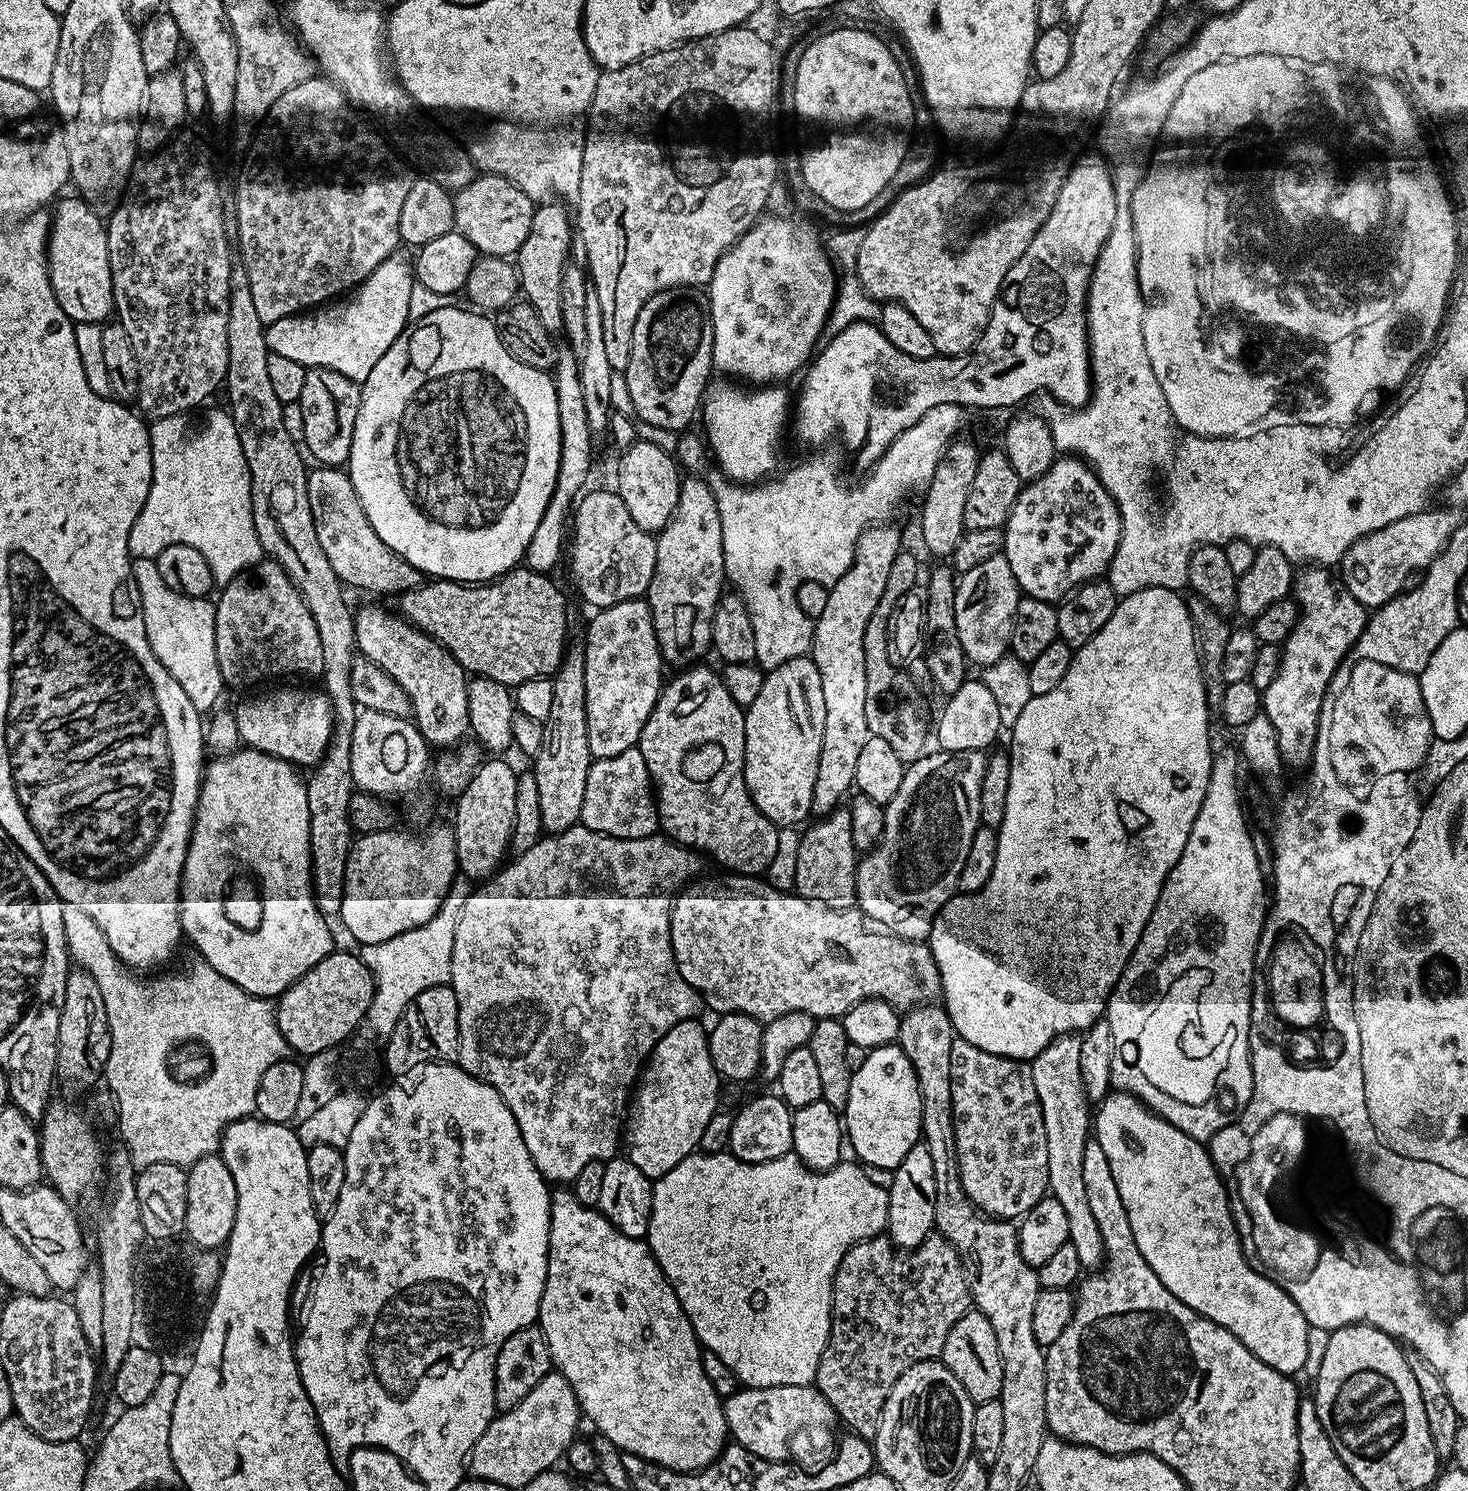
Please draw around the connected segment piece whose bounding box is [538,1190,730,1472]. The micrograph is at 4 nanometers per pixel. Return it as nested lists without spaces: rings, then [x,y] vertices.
[[[571,1190],[553,1191],[551,1197],[552,1221],[548,1235],[548,1273],[546,1286],[542,1290],[538,1327],[544,1331],[548,1353],[552,1356],[555,1371],[561,1372],[566,1382],[570,1382],[576,1400],[580,1403],[581,1413],[587,1419],[588,1416],[592,1419],[593,1426],[597,1428],[595,1431],[599,1435],[610,1438],[610,1442],[614,1442],[614,1446],[618,1446],[621,1452],[641,1456],[670,1470],[699,1472],[707,1464],[714,1463],[729,1443],[724,1400],[716,1393],[714,1386],[710,1386],[710,1378],[706,1378],[706,1370],[702,1366],[702,1345],[697,1340],[696,1332],[690,1326],[666,1274],[658,1266],[652,1247],[647,1239],[626,1238],[626,1234],[617,1230],[599,1210],[582,1206],[582,1202],[578,1202],[578,1198]]]

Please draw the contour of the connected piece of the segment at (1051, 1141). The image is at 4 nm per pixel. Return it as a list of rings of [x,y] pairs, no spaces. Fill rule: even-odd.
[[[1069,1034],[1054,1038],[1042,1054],[1030,1061],[1034,1090],[1038,1090],[1038,1102],[1042,1106],[1042,1118],[1046,1122],[1046,1170],[1048,1192],[1066,1210],[1070,1221],[1068,1243],[1078,1250],[1078,1258],[1085,1270],[1096,1270],[1104,1259],[1102,1234],[1098,1234],[1098,1222],[1090,1211],[1086,1185],[1082,1175],[1082,1161],[1086,1155],[1086,1142],[1090,1138],[1090,1101],[1082,1086],[1082,1073],[1078,1054],[1082,1051],[1079,1035]]]

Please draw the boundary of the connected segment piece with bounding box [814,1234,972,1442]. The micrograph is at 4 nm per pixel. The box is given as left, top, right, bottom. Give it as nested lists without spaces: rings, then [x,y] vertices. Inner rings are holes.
[[[881,1234],[874,1237],[873,1240],[865,1240],[862,1244],[855,1244],[844,1255],[832,1283],[832,1329],[826,1350],[818,1362],[818,1374],[814,1384],[820,1389],[826,1402],[830,1402],[832,1411],[838,1420],[841,1420],[848,1427],[849,1433],[858,1435],[869,1442],[875,1441],[884,1403],[894,1386],[894,1382],[898,1382],[898,1378],[902,1378],[902,1374],[906,1374],[906,1370],[910,1370],[910,1366],[923,1360],[935,1360],[943,1353],[946,1346],[946,1334],[950,1334],[950,1326],[954,1326],[954,1322],[958,1322],[958,1318],[962,1318],[962,1314],[969,1312],[971,1304],[972,1294],[968,1290],[968,1278],[964,1271],[964,1263],[960,1260],[960,1256],[954,1250],[952,1243],[939,1234],[926,1237],[917,1248],[905,1252],[898,1250],[887,1235]]]

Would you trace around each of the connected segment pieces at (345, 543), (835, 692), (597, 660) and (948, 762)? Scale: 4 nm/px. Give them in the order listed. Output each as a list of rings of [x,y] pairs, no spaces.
[[[316,466],[309,471],[308,474],[308,497],[310,498],[310,510],[314,518],[314,530],[318,534],[318,546],[322,546],[322,551],[326,553],[326,559],[329,560],[330,566],[334,566],[334,574],[338,574],[340,583],[349,589],[361,588],[364,592],[377,592],[380,596],[399,597],[406,592],[412,592],[415,588],[420,587],[422,583],[422,574],[414,566],[410,566],[410,562],[406,562],[398,554],[394,554],[394,550],[390,550],[390,546],[386,546],[382,542],[382,538],[378,538],[378,534],[374,534],[374,526],[370,526],[370,518],[366,518],[366,510],[362,510],[362,502],[358,502],[358,494],[354,490],[354,482],[349,478],[347,471],[340,466]]]
[[[881,522],[861,532],[852,565],[848,567],[846,574],[842,574],[842,578],[838,578],[838,582],[829,587],[826,610],[822,610],[822,614],[815,621],[810,655],[818,666],[818,674],[822,678],[822,699],[826,701],[826,722],[822,726],[822,754],[818,758],[818,778],[814,778],[812,799],[812,816],[816,818],[831,816],[832,811],[841,807],[842,801],[853,791],[858,757],[861,756],[862,746],[866,746],[870,735],[866,726],[866,654],[862,654],[862,638],[866,638],[866,622],[870,622],[870,614],[874,614],[874,606],[878,606],[882,590],[886,590],[886,577],[890,574],[890,566],[894,566],[894,558],[898,558],[902,551],[900,532],[890,525],[891,523]]]
[[[647,599],[618,602],[609,608],[599,609],[588,624],[588,633],[582,637],[586,658],[586,738],[590,741],[593,760],[614,758],[622,750],[630,750],[640,743],[640,735],[658,702],[665,683],[666,665],[658,646],[654,630],[652,608]]]
[[[929,751],[905,767],[898,794],[894,794],[894,798],[884,805],[882,838],[871,852],[865,852],[859,857],[856,865],[855,907],[873,924],[904,940],[927,941],[936,915],[943,910],[948,900],[957,895],[958,874],[962,874],[962,866],[966,866],[970,841],[982,826],[980,799],[988,756],[984,752],[935,751]]]

